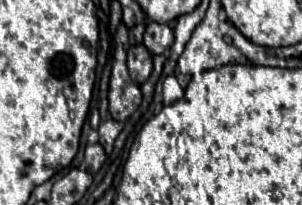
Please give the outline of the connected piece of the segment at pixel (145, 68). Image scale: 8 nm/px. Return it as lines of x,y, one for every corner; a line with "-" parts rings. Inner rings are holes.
133,45
127,53
127,67
129,67
131,79
137,85
143,85
153,71
153,55
147,51
147,47

